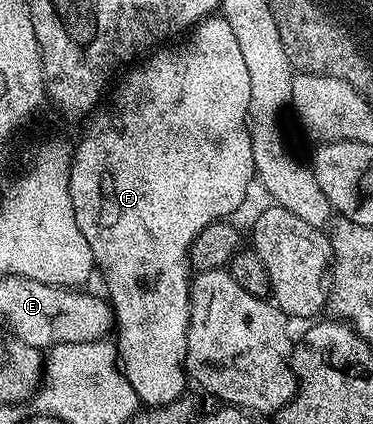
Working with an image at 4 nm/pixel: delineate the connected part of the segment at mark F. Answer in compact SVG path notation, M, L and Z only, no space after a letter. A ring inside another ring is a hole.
M211 16L202 19L197 26L189 31L187 42L179 46L166 44L155 52L151 58L146 58L135 70L126 74L126 79L114 90L114 95L105 104L99 105L89 115L90 123L82 134L82 139L72 150L70 163L70 195L72 208L76 216L76 224L80 232L84 232L84 240L88 240L88 248L92 248L94 265L97 273L102 273L106 281L105 297L114 309L114 330L118 348L118 361L123 374L132 384L139 403L143 407L166 406L183 397L182 390L188 386L186 372L186 349L188 348L188 324L190 323L190 284L192 271L190 268L190 246L194 237L208 224L231 217L233 210L242 206L246 193L250 190L250 181L255 181L252 156L252 140L247 130L246 113L249 104L248 68L244 65L244 55L240 52L240 44L236 44L236 35L232 32L232 24L221 16Z

